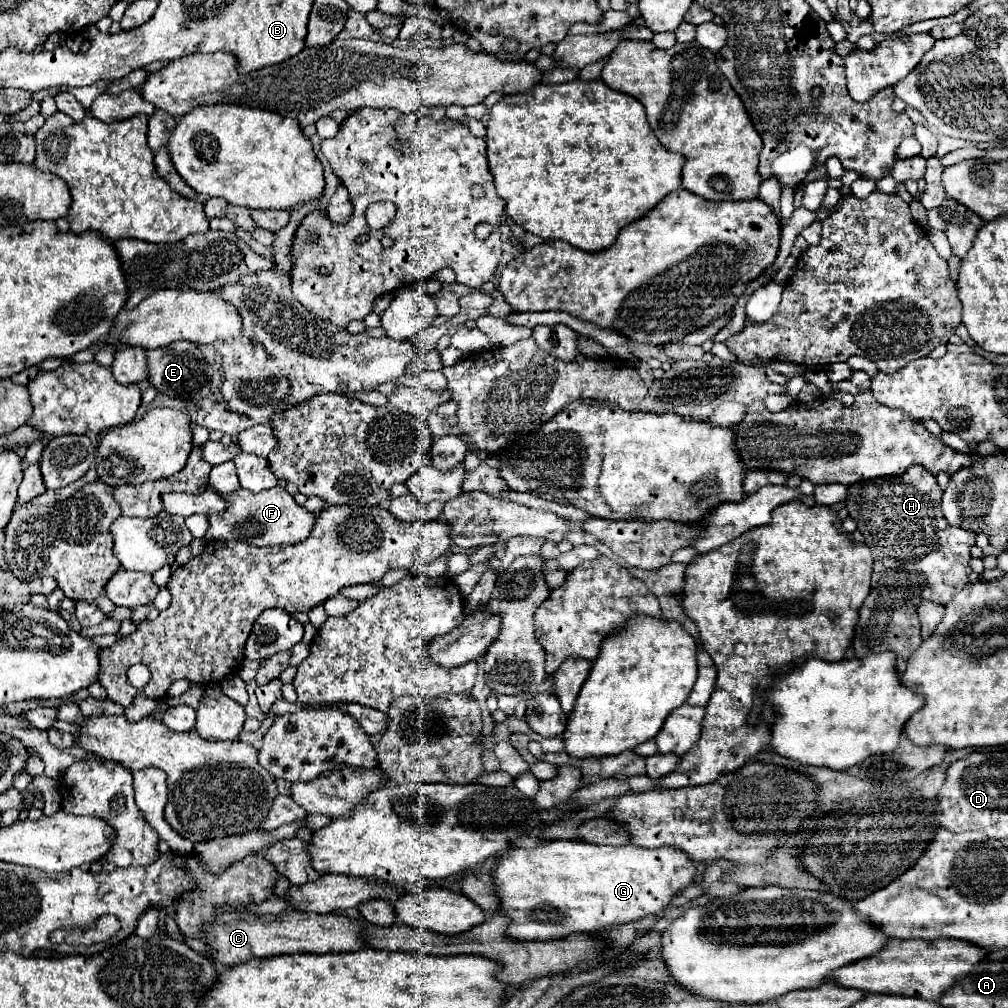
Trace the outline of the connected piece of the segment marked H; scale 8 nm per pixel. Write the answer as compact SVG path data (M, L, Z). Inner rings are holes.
M910 466L904 474L892 478L874 478L848 488L846 510L856 520L866 546L872 550L874 572L872 592L860 608L854 630L856 656L874 652L894 652L896 670L902 674L910 654L920 646L920 624L916 600L926 598L948 604L970 580L970 548L976 534L948 526L940 512L942 488L922 466Z

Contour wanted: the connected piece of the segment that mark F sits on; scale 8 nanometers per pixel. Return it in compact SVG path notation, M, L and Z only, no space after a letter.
M274 486L258 494L238 488L230 494L222 494L222 498L228 502L228 508L220 514L208 516L206 540L238 540L248 542L250 546L298 544L308 538L312 522L316 520L314 514L308 512L304 506L298 506L282 486Z

